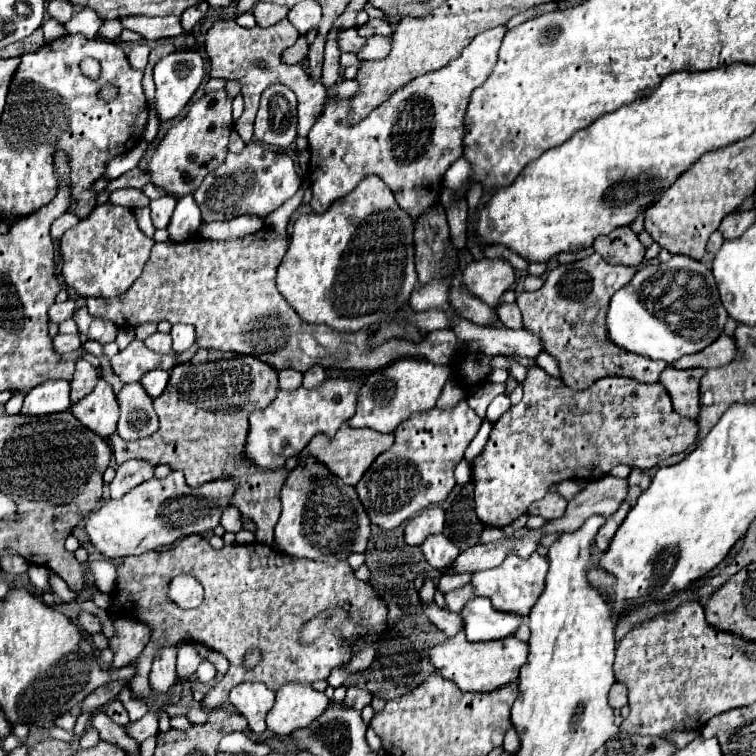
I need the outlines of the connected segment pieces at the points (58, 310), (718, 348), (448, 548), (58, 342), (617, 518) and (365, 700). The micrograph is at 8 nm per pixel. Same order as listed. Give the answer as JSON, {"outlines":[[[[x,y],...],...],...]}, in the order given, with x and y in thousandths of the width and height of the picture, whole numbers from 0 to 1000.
{"outlines":[[[[87,397],[85,402],[71,402],[71,405],[63,410],[63,421],[66,421],[66,426],[79,429],[79,426],[90,423],[98,410],[101,410],[98,399],[95,399],[95,397]]],[[[952,444],[944,455],[934,458],[929,466],[913,468],[913,471],[902,471],[902,476],[894,476],[889,484],[907,489],[907,487],[952,487],[960,484],[974,468],[974,455],[968,444]]],[[[587,706],[566,709],[566,712],[556,720],[556,728],[558,728],[563,743],[566,743],[571,751],[582,754],[582,757],[585,757],[585,751],[590,754],[590,751],[598,746],[598,741],[608,733],[608,728],[606,728]]],[[[74,444],[71,447],[71,463],[77,468],[90,468],[103,460],[106,460],[106,444]]],[[[823,664],[820,672],[799,690],[799,696],[791,701],[791,706],[788,706],[788,722],[791,722],[796,730],[802,730],[802,725],[807,722],[807,717],[810,717],[815,701],[820,698],[820,693],[823,693],[823,688],[828,685],[831,677],[833,677],[833,667],[831,667],[831,664]]],[[[463,907],[463,910],[460,910],[460,918],[458,918],[458,923],[455,923],[455,931],[479,939],[481,934],[489,931],[489,926],[492,926],[492,921],[489,921],[489,915],[487,915],[484,910]]]]}

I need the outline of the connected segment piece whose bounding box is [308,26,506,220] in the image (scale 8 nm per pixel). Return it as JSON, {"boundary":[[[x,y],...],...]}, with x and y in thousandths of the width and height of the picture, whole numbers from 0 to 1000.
{"boundary":[[[667,34],[632,45],[630,53],[624,53],[624,58],[608,71],[608,77],[603,77],[585,93],[558,98],[550,103],[550,108],[542,108],[526,116],[526,122],[521,122],[516,132],[495,143],[481,159],[471,164],[460,159],[466,130],[452,130],[452,132],[447,132],[444,127],[434,130],[426,153],[421,156],[421,161],[407,177],[407,190],[410,190],[410,204],[413,204],[410,238],[413,238],[413,251],[415,251],[410,272],[415,275],[415,280],[429,280],[442,265],[458,259],[487,230],[503,233],[521,254],[526,272],[532,272],[532,278],[540,280],[548,291],[566,272],[577,270],[582,249],[585,249],[582,241],[585,241],[587,228],[593,225],[595,217],[601,217],[614,204],[614,175],[616,175],[614,153],[619,146],[622,124],[627,116],[640,111],[648,95],[653,93],[653,85],[659,79],[659,63],[661,63],[667,45],[669,45]]]}

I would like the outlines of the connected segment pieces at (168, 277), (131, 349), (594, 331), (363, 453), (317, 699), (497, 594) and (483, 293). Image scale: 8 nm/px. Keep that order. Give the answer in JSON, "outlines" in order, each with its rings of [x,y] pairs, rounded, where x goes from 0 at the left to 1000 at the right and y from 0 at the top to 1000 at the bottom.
{"outlines":[[[[354,302],[302,320],[259,315],[257,320],[222,317],[204,323],[188,365],[151,397],[116,394],[116,413],[138,423],[143,421],[159,434],[212,423],[251,429],[259,434],[265,460],[331,468],[362,487],[386,484],[397,492],[415,481],[492,492],[532,471],[556,471],[579,481],[598,479],[603,468],[598,437],[566,439],[556,452],[516,447],[495,458],[484,437],[444,439],[434,431],[402,426],[365,381],[365,354],[378,331],[381,320]]],[[[177,450],[167,463],[156,466],[148,474],[148,489],[167,508],[183,505],[188,495],[193,495],[196,489],[206,489],[206,487],[228,489],[233,484],[233,471],[235,471],[233,466],[222,466],[222,468],[198,466],[198,460],[193,460],[188,450]]],[[[791,336],[772,344],[746,349],[725,360],[722,373],[709,386],[690,386],[685,407],[690,413],[693,437],[714,444],[720,466],[733,471],[741,484],[743,505],[757,516],[772,516],[799,497],[825,497],[849,508],[865,508],[881,487],[876,476],[860,476],[839,466],[828,466],[807,455],[799,437],[799,418],[807,392],[836,370],[841,354],[807,351]]],[[[460,558],[452,561],[452,566],[447,566],[447,571],[437,579],[431,574],[421,574],[415,577],[415,582],[410,582],[407,587],[407,598],[413,603],[418,603],[423,611],[429,608],[429,614],[444,627],[450,630],[458,640],[471,643],[471,638],[479,632],[479,627],[489,619],[489,614],[505,601],[511,598],[516,590],[521,587],[521,574],[503,574],[497,569],[487,569],[487,566],[463,566]]],[[[381,902],[365,915],[365,929],[352,950],[354,966],[368,974],[381,974],[386,966],[402,963],[421,950],[434,929],[431,918],[415,913],[410,905]]],[[[677,730],[669,735],[669,741],[661,749],[648,751],[648,754],[638,754],[638,757],[627,757],[622,772],[624,772],[630,788],[648,791],[651,802],[659,804],[661,810],[680,810],[680,812],[696,817],[701,804],[706,802],[706,796],[712,794],[712,788],[720,780],[722,759],[725,759],[725,741],[720,735],[714,735],[712,730],[706,730],[696,741],[685,738]]],[[[640,341],[635,347],[624,347],[611,360],[611,378],[630,394],[640,397],[648,407],[653,407],[661,392],[675,384],[683,365],[672,347]]]]}

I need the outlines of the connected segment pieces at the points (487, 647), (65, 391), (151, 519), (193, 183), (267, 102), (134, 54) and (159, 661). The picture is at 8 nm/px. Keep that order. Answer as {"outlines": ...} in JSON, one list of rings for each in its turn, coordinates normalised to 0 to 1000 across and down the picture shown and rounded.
{"outlines":[[[[614,836],[593,844],[585,852],[577,852],[566,862],[571,881],[595,902],[601,902],[614,915],[651,915],[664,905],[675,905],[685,899],[685,886],[693,881],[698,870],[698,852],[688,849],[680,841],[669,847],[651,849],[619,849]]],[[[61,503],[34,521],[29,545],[37,550],[53,550],[53,548],[85,545],[90,540],[93,540],[93,505]]],[[[230,622],[220,632],[201,632],[175,646],[156,661],[140,661],[130,675],[114,685],[114,706],[119,720],[140,738],[185,735],[214,722],[225,722],[230,714],[249,706],[265,706],[283,701],[291,690],[294,675],[310,651],[310,640],[302,632],[272,638],[262,646],[251,646],[241,624]]],[[[294,116],[270,124],[251,140],[241,159],[228,164],[228,169],[212,185],[196,220],[201,243],[214,246],[222,257],[233,257],[235,262],[254,257],[267,243],[270,233],[296,214],[302,204],[302,177],[307,164],[307,130],[302,122]]],[[[362,111],[347,122],[336,164],[336,183],[352,190],[373,193],[392,183],[392,127],[381,114]]],[[[193,58],[177,61],[177,63],[172,66],[172,71],[169,71],[172,87],[180,90],[180,93],[190,93],[193,85],[196,85],[196,71],[198,71],[198,61],[193,61]]],[[[233,854],[212,857],[198,886],[198,905],[206,915],[222,915],[233,897]]]]}

